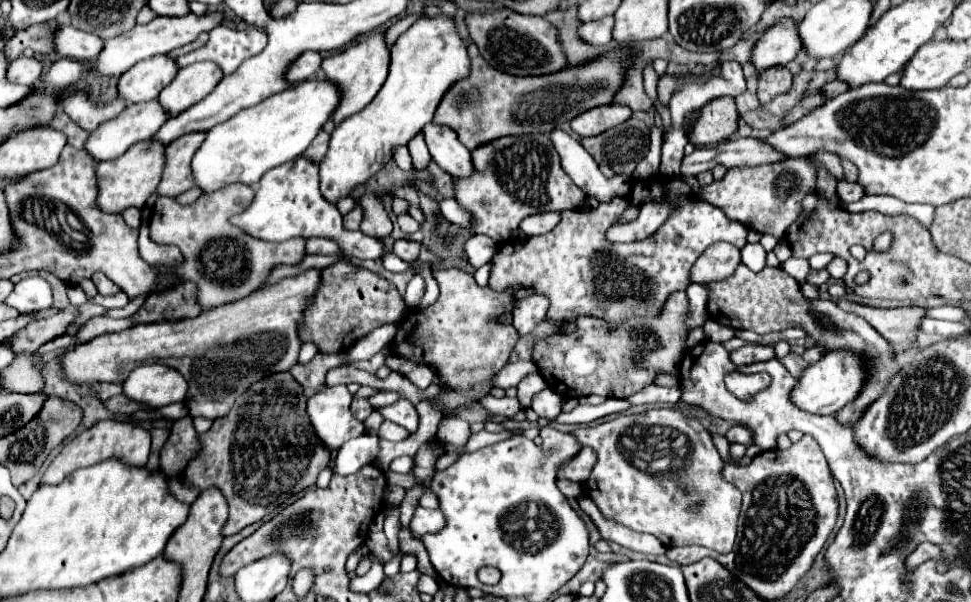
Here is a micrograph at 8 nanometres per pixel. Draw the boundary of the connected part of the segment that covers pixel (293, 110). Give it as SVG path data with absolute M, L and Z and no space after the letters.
M307 79L239 111L239 115L233 115L205 133L205 141L191 163L195 185L205 193L211 193L229 183L257 183L271 167L279 167L299 157L331 119L339 103L341 89L333 81Z

